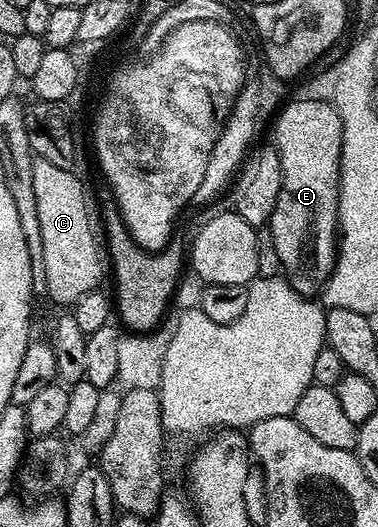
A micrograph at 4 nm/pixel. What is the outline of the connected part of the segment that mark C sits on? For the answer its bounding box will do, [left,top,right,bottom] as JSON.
[32,157,104,307]

